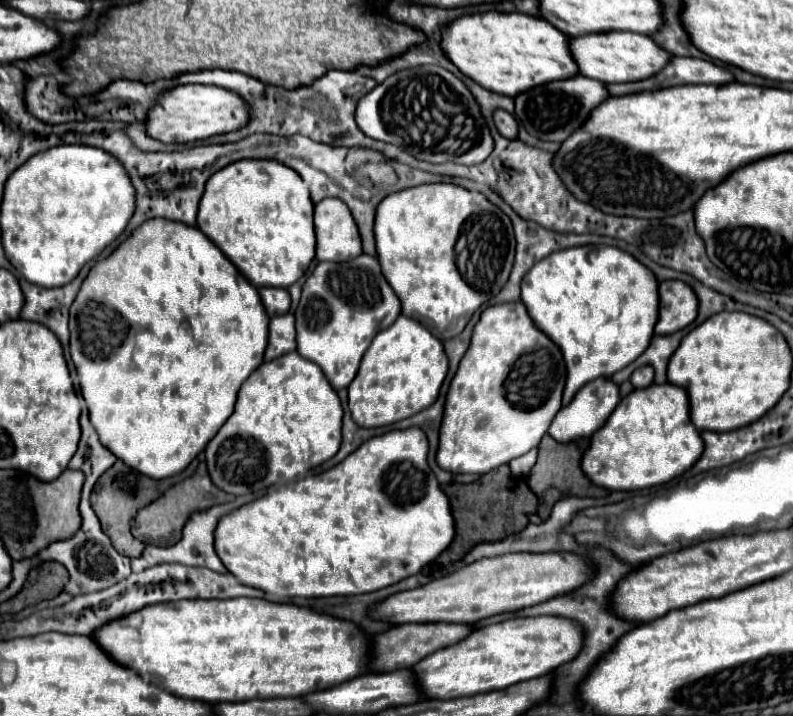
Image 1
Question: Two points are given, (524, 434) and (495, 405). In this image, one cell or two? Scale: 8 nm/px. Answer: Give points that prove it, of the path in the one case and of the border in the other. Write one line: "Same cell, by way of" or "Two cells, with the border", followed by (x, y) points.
Same cell, by way of (511, 418)

